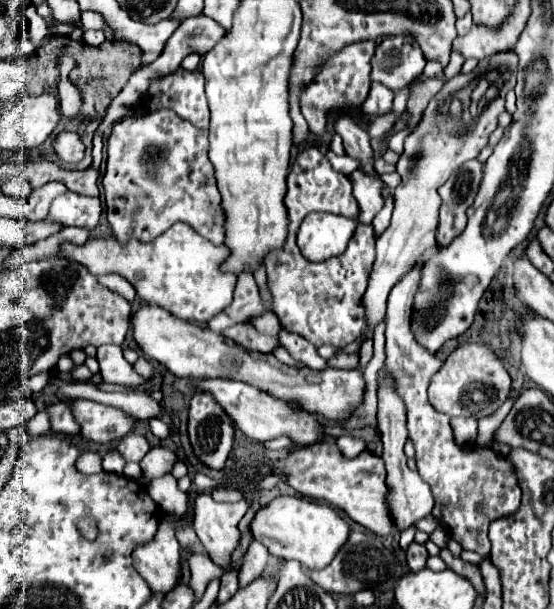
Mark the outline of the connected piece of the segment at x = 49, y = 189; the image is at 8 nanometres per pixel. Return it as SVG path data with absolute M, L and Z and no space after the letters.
M51 181L39 189L33 189L33 193L27 199L27 207L29 207L29 219L31 221L41 221L49 215L49 205L57 195L63 195L67 191L67 187L59 181Z

